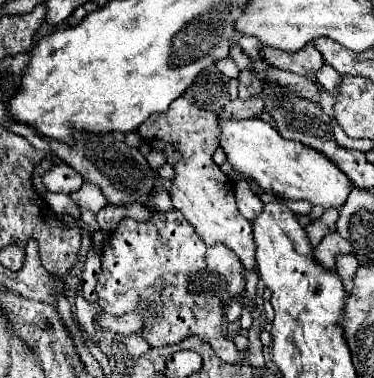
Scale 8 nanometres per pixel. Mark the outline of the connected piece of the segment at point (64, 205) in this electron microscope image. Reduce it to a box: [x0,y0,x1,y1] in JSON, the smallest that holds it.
[45,192,79,215]

